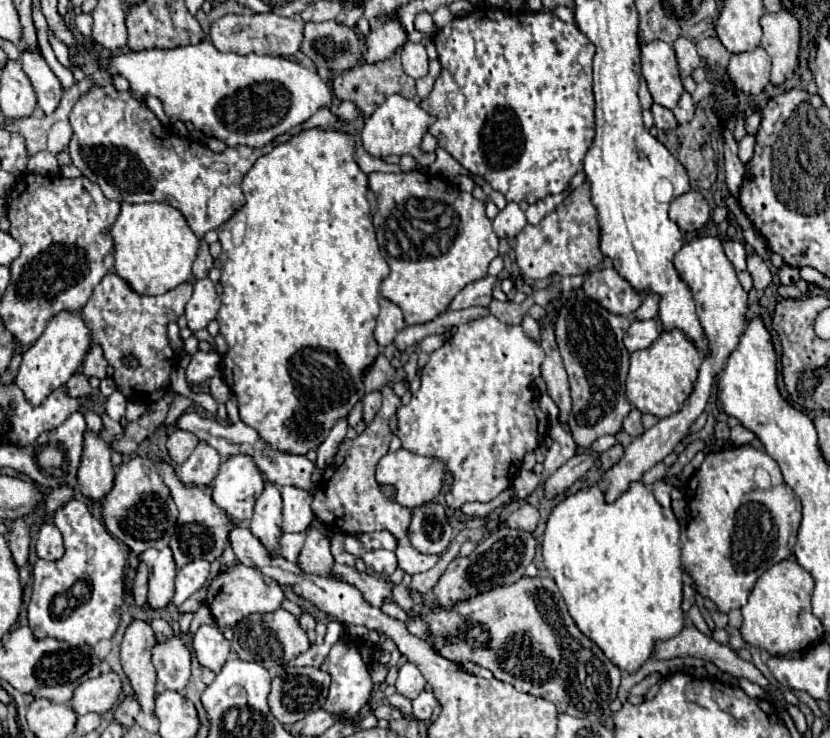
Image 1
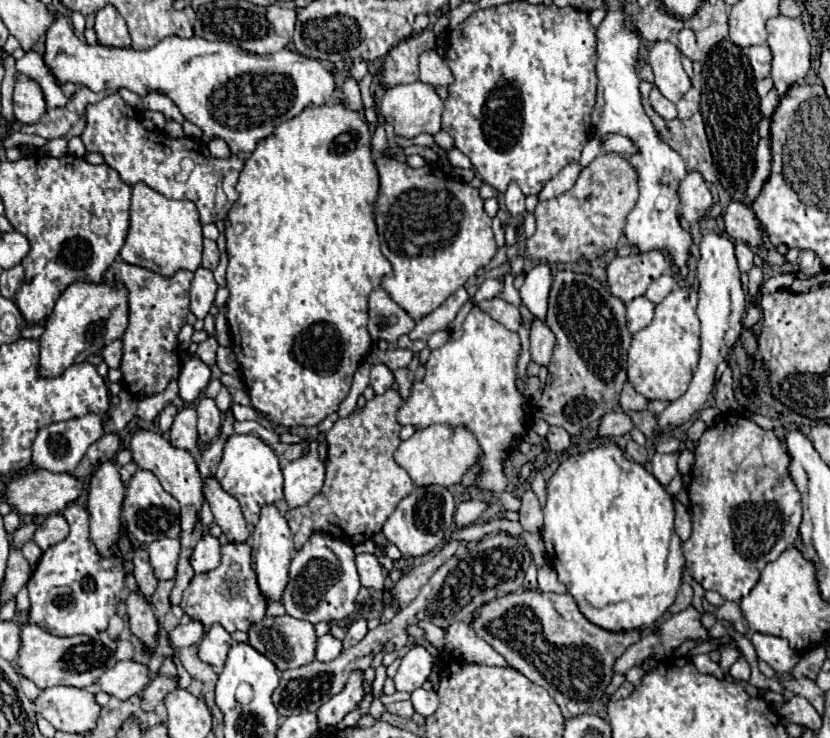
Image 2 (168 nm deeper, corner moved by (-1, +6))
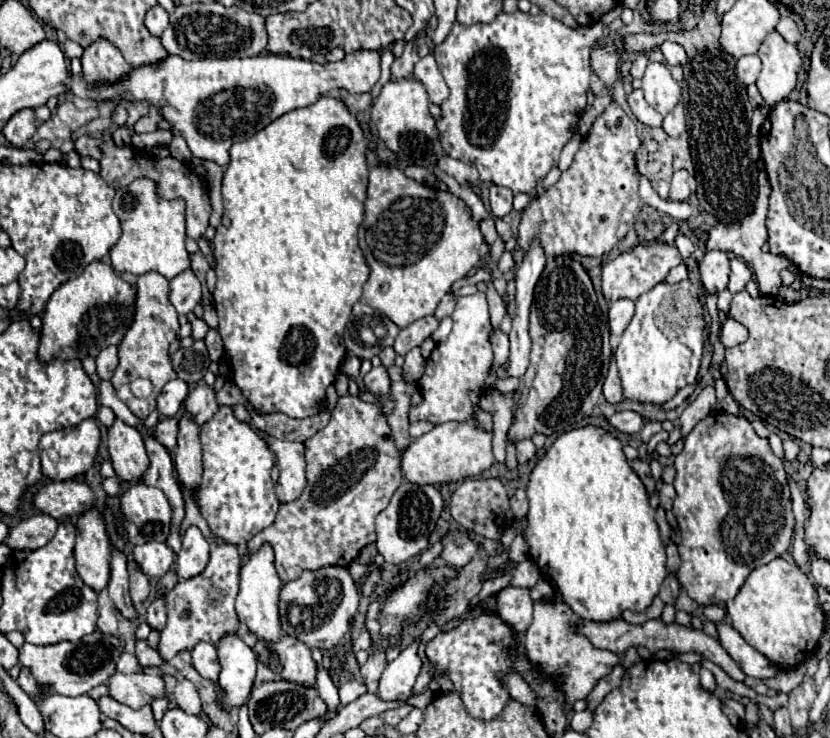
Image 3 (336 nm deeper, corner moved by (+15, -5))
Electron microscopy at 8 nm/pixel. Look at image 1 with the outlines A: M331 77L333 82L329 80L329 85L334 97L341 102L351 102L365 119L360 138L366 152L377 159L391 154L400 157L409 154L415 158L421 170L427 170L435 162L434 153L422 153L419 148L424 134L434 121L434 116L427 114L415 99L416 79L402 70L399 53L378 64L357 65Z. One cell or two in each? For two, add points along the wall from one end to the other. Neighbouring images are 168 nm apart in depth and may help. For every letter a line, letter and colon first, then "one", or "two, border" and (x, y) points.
A: two, border (414, 99), (403, 97), (396, 93), (391, 94), (365, 119)

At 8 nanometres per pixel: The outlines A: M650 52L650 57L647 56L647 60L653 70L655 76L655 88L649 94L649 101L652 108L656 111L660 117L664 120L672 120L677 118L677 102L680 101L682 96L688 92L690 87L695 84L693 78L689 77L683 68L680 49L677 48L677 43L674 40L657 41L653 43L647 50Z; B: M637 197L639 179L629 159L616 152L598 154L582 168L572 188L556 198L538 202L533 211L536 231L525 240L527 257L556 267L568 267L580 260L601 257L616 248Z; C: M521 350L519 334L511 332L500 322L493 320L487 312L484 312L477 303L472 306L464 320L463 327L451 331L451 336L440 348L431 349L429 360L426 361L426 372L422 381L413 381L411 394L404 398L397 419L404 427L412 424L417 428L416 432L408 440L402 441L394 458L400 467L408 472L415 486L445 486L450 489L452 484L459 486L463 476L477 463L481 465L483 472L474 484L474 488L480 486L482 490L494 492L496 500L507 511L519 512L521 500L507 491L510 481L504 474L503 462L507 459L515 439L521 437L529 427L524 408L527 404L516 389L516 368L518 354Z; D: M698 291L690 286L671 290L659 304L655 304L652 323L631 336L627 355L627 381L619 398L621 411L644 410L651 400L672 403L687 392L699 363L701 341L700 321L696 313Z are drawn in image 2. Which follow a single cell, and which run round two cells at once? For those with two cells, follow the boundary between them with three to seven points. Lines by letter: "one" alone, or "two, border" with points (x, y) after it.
A: two, border (655, 87), (667, 99), (676, 103)
B: one
C: two, border (417, 429), (434, 423), (466, 426), (475, 436), (481, 448), (482, 455), (478, 463)
D: two, border (627, 381), (637, 391), (649, 400)

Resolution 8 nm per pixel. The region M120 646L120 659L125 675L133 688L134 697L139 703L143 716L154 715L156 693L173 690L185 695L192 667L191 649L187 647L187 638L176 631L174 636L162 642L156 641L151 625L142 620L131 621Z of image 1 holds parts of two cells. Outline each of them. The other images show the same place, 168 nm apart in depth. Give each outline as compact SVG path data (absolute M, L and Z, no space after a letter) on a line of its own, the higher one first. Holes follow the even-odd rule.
M142 620L131 621L120 646L120 659L125 675L133 688L143 716L154 715L156 670L151 661L151 649L156 641L151 625Z
M178 631L169 639L155 641L151 649L151 661L156 670L156 693L173 690L185 695L190 680L192 655L187 647L186 636Z

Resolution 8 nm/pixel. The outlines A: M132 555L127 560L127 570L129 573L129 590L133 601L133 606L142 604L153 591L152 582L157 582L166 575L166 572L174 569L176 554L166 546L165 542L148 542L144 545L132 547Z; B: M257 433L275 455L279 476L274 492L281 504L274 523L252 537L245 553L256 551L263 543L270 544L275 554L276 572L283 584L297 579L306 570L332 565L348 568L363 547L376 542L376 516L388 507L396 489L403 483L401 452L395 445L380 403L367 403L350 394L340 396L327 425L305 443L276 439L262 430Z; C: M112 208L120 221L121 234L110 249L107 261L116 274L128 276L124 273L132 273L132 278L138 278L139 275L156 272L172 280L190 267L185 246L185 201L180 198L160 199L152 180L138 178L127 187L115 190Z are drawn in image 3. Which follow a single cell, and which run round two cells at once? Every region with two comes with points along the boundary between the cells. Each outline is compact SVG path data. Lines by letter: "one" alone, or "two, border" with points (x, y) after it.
A: two, border (131, 555), (141, 571), (152, 581)
B: two, border (303, 443), (305, 486), (294, 500), (281, 503)
C: one

